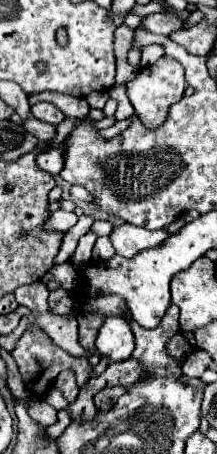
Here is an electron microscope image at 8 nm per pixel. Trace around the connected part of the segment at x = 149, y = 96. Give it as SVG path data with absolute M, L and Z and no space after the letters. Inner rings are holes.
M162 56L156 64L142 68L138 72L138 76L126 84L126 92L128 92L128 98L134 106L134 110L136 110L136 116L142 120L142 124L146 128L160 126L166 120L168 106L178 102L184 96L184 90L186 90L184 68L170 56Z

